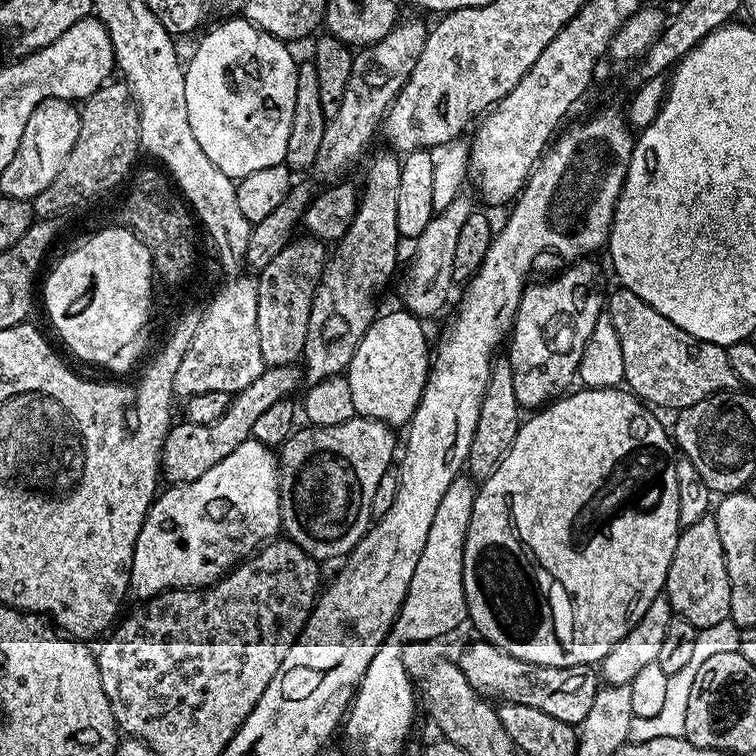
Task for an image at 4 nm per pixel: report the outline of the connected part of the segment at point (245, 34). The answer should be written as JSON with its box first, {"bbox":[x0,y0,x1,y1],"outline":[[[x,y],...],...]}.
{"bbox":[184,18,298,182],"outline":[[[237,18],[206,33],[192,61],[187,61],[184,81],[190,130],[194,130],[194,138],[198,138],[198,146],[202,146],[202,154],[206,154],[206,158],[210,158],[210,162],[234,182],[254,174],[254,170],[284,164],[290,121],[294,119],[294,90],[298,90],[298,60],[292,57],[288,48],[291,47],[285,41],[261,32],[246,19]]]}

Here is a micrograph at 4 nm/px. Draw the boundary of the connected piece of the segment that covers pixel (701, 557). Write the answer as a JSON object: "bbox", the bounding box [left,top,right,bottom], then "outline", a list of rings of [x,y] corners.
{"bbox":[664,515,730,630],"outline":[[[715,515],[703,516],[694,526],[683,529],[674,546],[674,558],[670,562],[668,577],[664,583],[673,613],[699,630],[718,626],[729,619],[730,574],[726,570],[726,558],[722,550],[722,538],[718,538],[718,522]]]}

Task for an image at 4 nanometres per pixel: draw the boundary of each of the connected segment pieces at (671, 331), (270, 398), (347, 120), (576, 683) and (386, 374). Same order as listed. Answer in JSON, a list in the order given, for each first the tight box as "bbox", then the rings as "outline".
[{"bbox":[606,286,737,410],"outline":[[[620,286],[617,289],[617,292],[607,293],[606,315],[614,322],[614,330],[618,330],[627,391],[657,409],[681,410],[717,392],[737,387],[725,345],[694,338],[694,334],[674,326],[670,318],[662,318],[654,306],[642,302],[629,288]]]},{"bbox":[160,364,302,485],"outline":[[[296,364],[274,366],[273,368],[265,367],[264,372],[258,374],[258,378],[254,378],[254,382],[250,382],[250,386],[241,388],[229,399],[228,409],[224,411],[222,418],[209,424],[173,423],[172,427],[168,429],[163,446],[160,447],[160,471],[163,479],[168,479],[167,483],[174,485],[202,478],[202,474],[206,474],[206,470],[210,470],[210,466],[218,466],[218,462],[222,462],[222,458],[226,458],[226,454],[234,454],[234,450],[238,450],[238,446],[242,446],[249,440],[254,422],[265,410],[270,410],[270,406],[274,406],[274,402],[295,397],[296,387],[299,384],[302,384],[302,372]]]},{"bbox":[314,19,429,176],"outline":[[[401,19],[386,38],[382,38],[371,47],[364,46],[352,57],[350,66],[350,82],[346,82],[346,94],[342,98],[342,106],[335,118],[328,120],[322,143],[318,150],[318,158],[314,172],[320,176],[336,176],[343,168],[348,168],[368,148],[372,135],[379,133],[385,113],[391,106],[402,86],[410,78],[414,70],[414,62],[418,62],[418,54],[422,54],[422,46],[426,46],[429,25],[420,20]]]},{"bbox":[458,640,598,726],"outline":[[[473,640],[473,644],[458,656],[458,663],[462,674],[466,674],[466,682],[474,686],[476,692],[488,698],[497,696],[500,702],[534,706],[534,710],[542,710],[542,714],[550,714],[550,718],[558,718],[573,726],[579,726],[586,714],[590,714],[598,687],[595,667],[579,664],[573,668],[559,668],[522,662],[522,658],[514,658],[501,648],[495,648],[489,640]]]},{"bbox":[347,310,430,426],"outline":[[[407,310],[377,315],[347,370],[350,382],[350,398],[354,398],[354,410],[369,420],[381,420],[389,426],[407,425],[416,412],[422,398],[422,390],[428,381],[430,367],[430,344],[424,333],[421,317]]]}]

